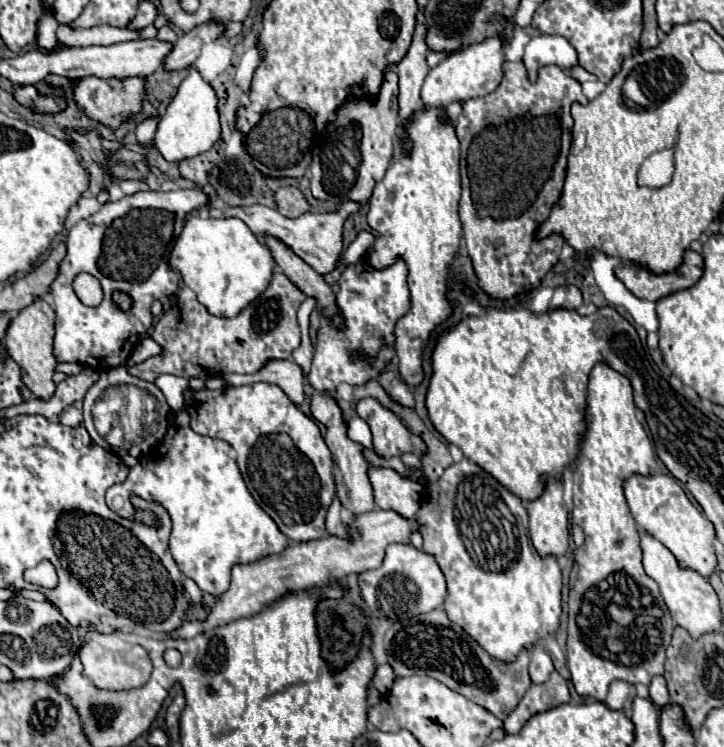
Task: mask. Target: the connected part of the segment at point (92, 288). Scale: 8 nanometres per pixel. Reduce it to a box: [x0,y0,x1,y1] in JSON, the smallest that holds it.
[72,273,102,307]

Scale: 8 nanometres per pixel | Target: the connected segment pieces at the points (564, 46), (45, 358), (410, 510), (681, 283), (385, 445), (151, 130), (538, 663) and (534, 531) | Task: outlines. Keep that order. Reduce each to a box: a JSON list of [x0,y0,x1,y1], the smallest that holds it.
[[522,35,578,77],[6,299,58,399],[368,466,424,517],[616,251,704,301],[356,397,426,459],[136,117,158,145],[530,645,554,683],[528,479,568,557]]

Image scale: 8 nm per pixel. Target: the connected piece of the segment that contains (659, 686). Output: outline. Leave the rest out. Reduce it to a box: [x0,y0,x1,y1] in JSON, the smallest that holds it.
[650,675,670,707]

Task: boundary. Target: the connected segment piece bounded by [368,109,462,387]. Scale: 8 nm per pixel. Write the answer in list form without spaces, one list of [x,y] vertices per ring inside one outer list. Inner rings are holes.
[[[422,109],[416,113],[406,133],[412,141],[412,149],[404,151],[402,147],[400,153],[394,153],[394,165],[388,167],[384,179],[376,185],[368,209],[368,225],[378,231],[374,253],[368,253],[370,265],[384,269],[392,265],[396,257],[402,257],[408,265],[412,307],[396,323],[396,359],[398,373],[410,387],[418,387],[424,381],[422,349],[430,341],[430,333],[454,311],[454,303],[448,301],[448,275],[462,235],[458,219],[460,143],[454,125],[440,119],[442,113],[444,109]]]

